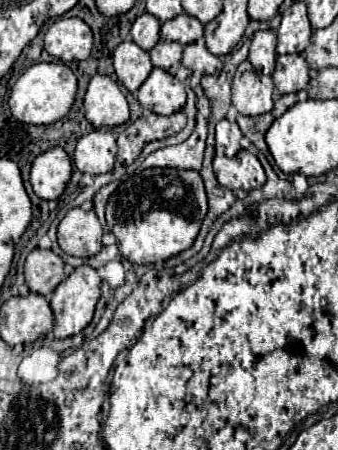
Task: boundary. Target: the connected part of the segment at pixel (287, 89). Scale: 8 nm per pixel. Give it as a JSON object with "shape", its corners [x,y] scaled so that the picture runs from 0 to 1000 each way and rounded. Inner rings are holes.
{"shape":[[[822,122],[805,167],[822,211],[882,207],[911,193],[911,144],[893,122]]]}

